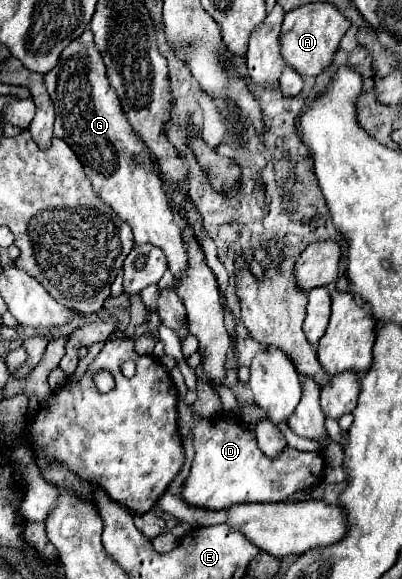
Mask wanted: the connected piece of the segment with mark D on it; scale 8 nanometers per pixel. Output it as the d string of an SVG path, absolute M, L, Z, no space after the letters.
M173 367L171 377L179 391L179 429L181 435L189 435L193 431L195 437L195 459L191 473L183 487L183 499L197 507L207 509L229 509L237 503L271 503L285 501L299 489L319 485L323 479L323 457L319 453L305 453L291 447L285 447L277 459L269 459L257 447L255 433L239 425L239 419L227 421L225 417L213 419L197 419L191 411L191 405L183 403L187 385L179 367Z

